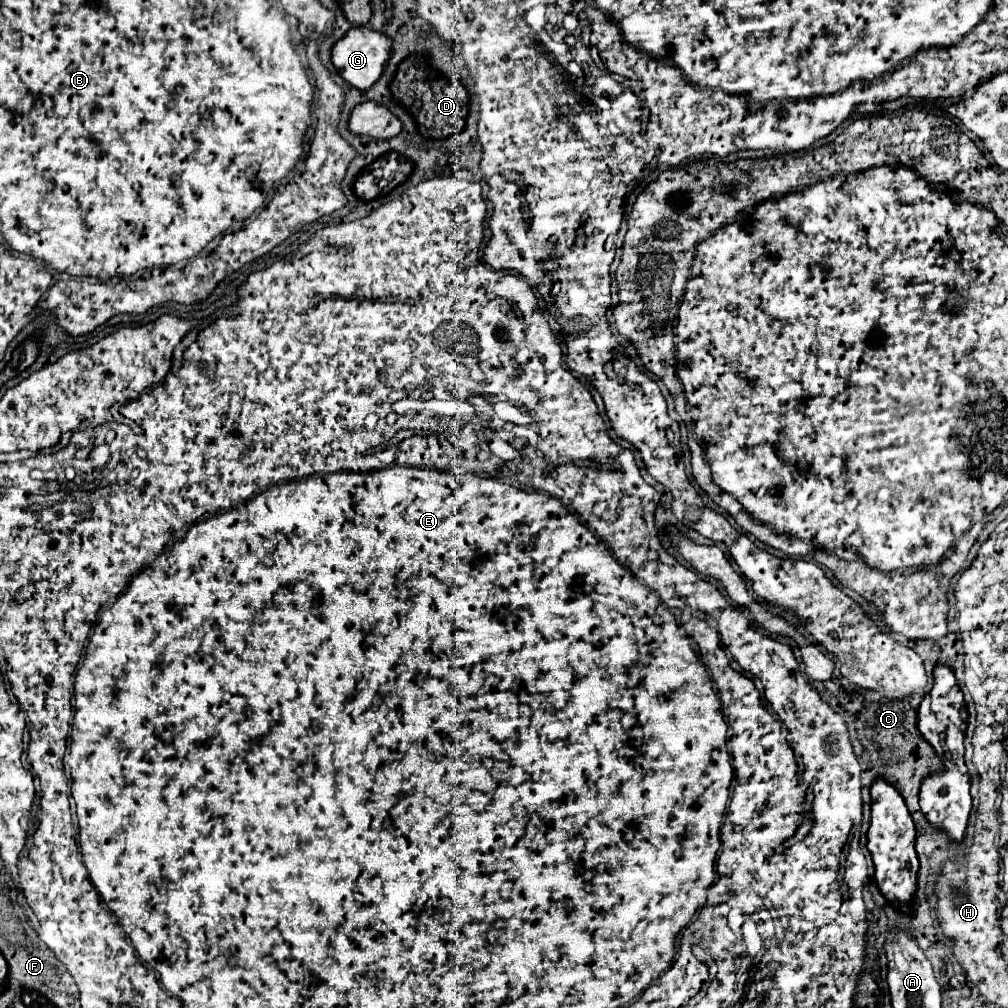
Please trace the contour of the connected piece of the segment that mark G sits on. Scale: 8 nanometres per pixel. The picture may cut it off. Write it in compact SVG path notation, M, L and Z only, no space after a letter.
M353 26L343 38L339 38L331 48L331 62L337 72L345 78L345 82L355 90L369 90L381 76L385 62L389 60L389 38L385 34L377 34L369 30L369 26Z

